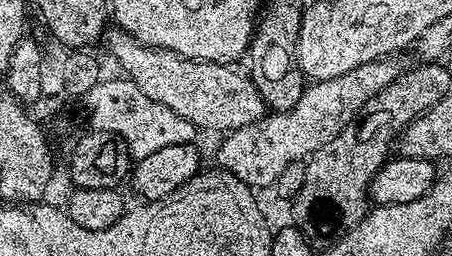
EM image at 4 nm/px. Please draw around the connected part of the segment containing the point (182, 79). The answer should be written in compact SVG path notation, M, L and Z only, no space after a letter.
M113 26L105 34L105 43L110 54L119 62L122 70L143 94L149 98L165 104L173 112L189 120L196 129L204 131L230 132L245 125L255 123L267 113L267 105L256 85L248 75L239 74L234 67L220 62L197 62L195 59L185 58L172 50L157 49L153 46L141 44L131 34Z

